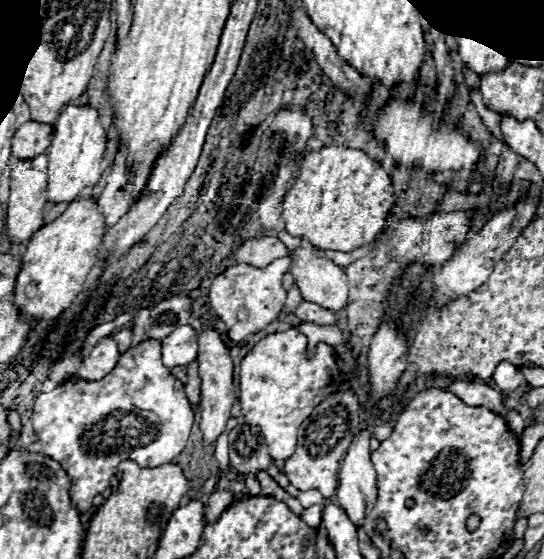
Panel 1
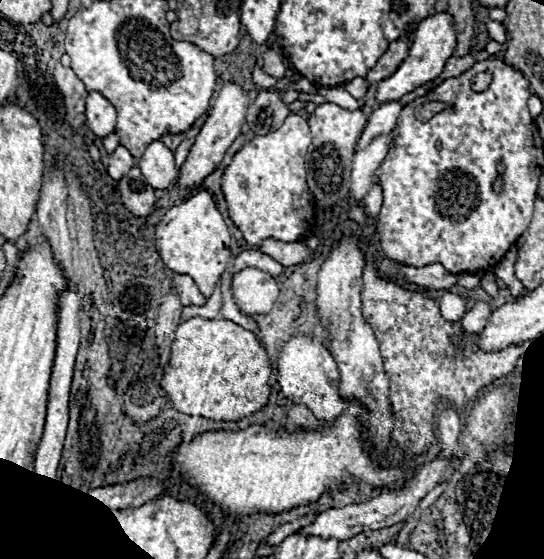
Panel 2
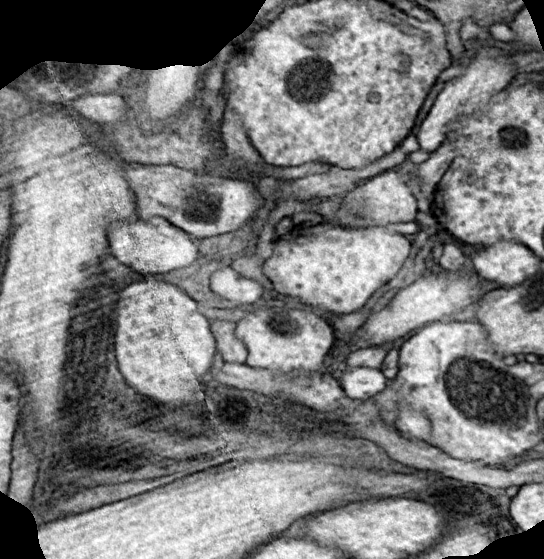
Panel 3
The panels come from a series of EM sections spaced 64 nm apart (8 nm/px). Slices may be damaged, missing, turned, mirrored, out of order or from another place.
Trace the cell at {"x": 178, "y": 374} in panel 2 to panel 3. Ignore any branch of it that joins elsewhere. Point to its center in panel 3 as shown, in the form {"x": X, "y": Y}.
{"x": 163, "y": 345}

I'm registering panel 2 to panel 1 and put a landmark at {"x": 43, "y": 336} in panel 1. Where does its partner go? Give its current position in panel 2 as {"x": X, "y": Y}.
{"x": 36, "y": 102}

